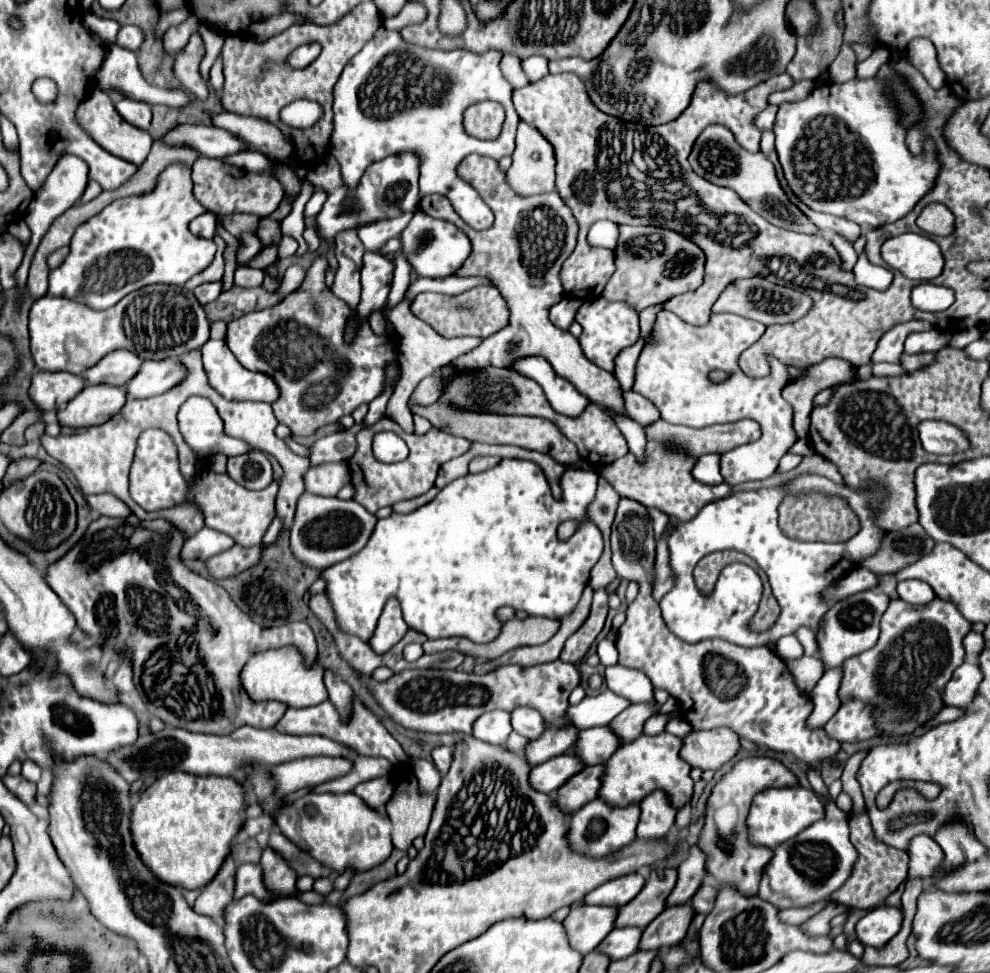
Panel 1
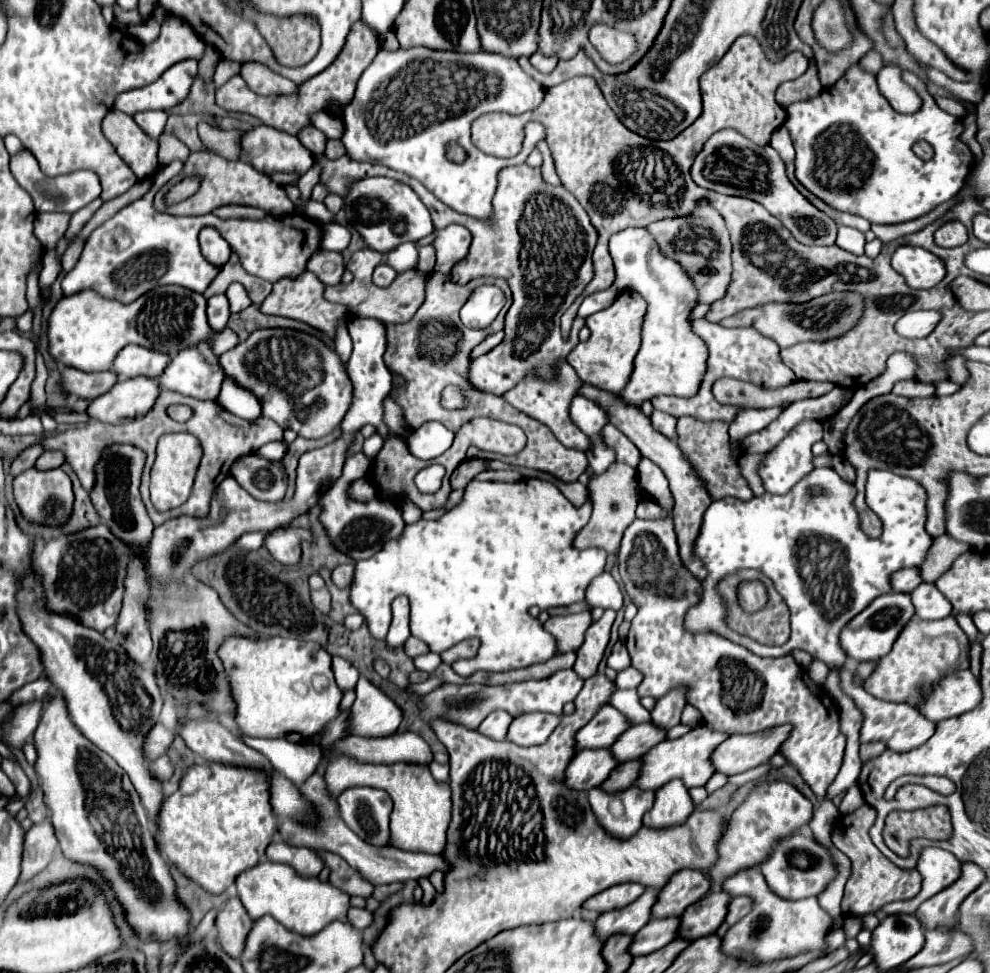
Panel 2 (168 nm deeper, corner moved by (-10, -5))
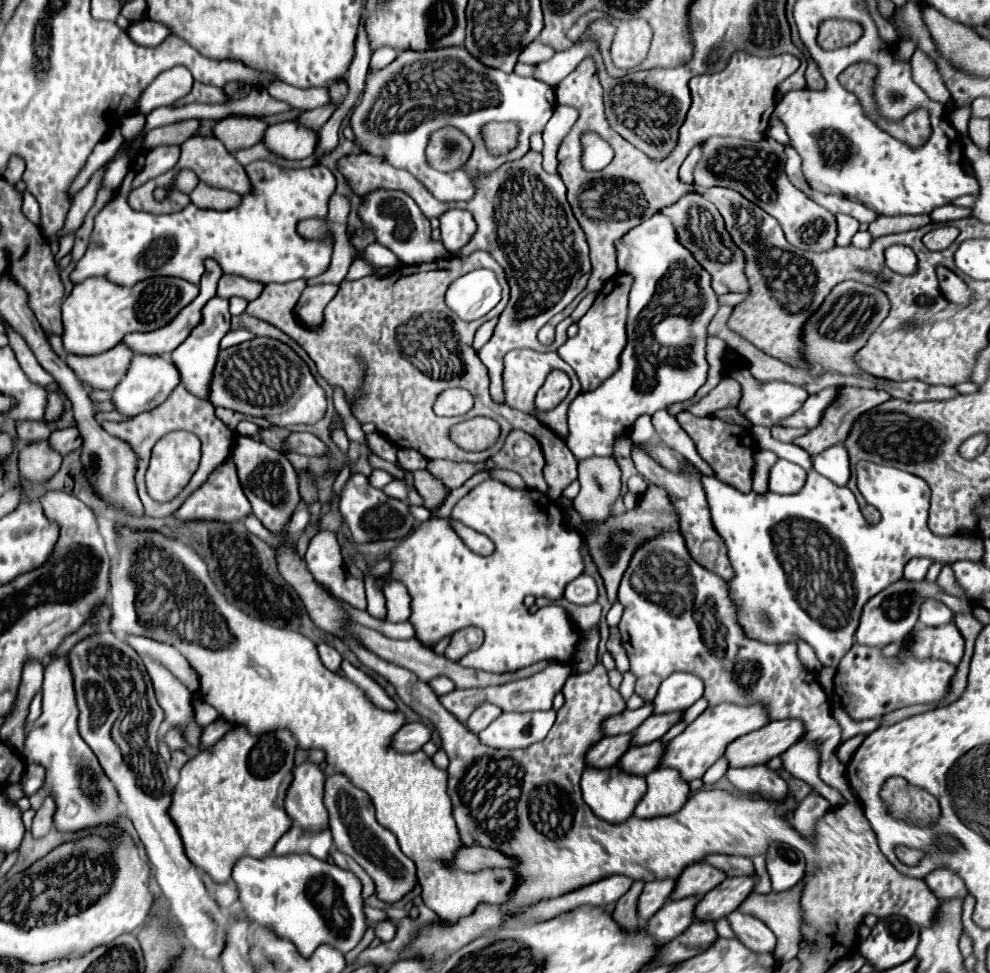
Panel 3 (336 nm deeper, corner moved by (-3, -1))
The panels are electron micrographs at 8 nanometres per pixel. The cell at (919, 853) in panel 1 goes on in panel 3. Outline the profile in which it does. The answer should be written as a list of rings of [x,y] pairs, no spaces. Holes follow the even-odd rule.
[[[937,869],[935,873],[927,875],[925,883],[929,885],[929,889],[941,901],[951,901],[951,899],[963,899],[963,897],[967,897],[965,883],[955,873],[951,873],[949,869]]]

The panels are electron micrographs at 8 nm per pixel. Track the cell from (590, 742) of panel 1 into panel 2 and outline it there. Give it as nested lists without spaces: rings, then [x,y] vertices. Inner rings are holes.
[[[650,723],[630,725],[630,729],[626,729],[622,735],[618,735],[618,739],[612,743],[610,751],[612,751],[614,759],[620,763],[632,761],[632,759],[642,757],[642,753],[646,753],[646,749],[652,749],[658,741],[664,741],[664,733],[666,731],[662,731]]]

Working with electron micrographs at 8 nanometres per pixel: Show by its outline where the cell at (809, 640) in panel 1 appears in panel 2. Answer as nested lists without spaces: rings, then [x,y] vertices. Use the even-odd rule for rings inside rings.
[[[842,665],[842,667],[832,667],[832,671],[838,673],[840,677],[840,687],[842,691],[854,699],[856,707],[862,711],[864,721],[862,721],[862,729],[860,729],[860,743],[874,743],[874,741],[882,741],[888,745],[888,749],[892,751],[910,751],[916,749],[920,745],[924,745],[936,731],[936,723],[922,717],[920,711],[916,711],[914,707],[906,705],[906,703],[888,703],[882,699],[872,697],[870,693],[864,691],[862,685],[858,685],[858,681],[854,681],[854,675]]]

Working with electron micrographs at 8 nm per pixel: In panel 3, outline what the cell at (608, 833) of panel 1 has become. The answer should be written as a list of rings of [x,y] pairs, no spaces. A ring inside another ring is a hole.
[[[587,765],[583,769],[583,775],[581,775],[583,801],[591,807],[591,811],[599,819],[609,821],[609,823],[621,823],[623,819],[629,819],[633,815],[633,809],[635,809],[637,801],[645,795],[645,791],[647,791],[645,777],[627,773],[619,765],[611,765],[607,769],[597,769],[597,767]]]

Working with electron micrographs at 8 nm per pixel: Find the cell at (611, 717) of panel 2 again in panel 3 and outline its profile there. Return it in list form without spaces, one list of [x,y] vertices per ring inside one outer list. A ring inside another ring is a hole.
[[[645,703],[643,707],[629,711],[625,709],[623,713],[611,717],[605,723],[605,735],[621,735],[621,733],[633,733],[649,715],[653,713],[653,703]]]

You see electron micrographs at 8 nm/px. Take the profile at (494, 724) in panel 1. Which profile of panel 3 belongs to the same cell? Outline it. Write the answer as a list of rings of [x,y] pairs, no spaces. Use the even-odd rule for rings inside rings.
[[[483,703],[483,705],[479,705],[473,713],[471,713],[471,717],[469,717],[469,721],[467,721],[467,729],[469,731],[473,731],[473,733],[479,733],[479,729],[485,729],[495,717],[499,717],[501,715],[501,709],[497,707],[497,705],[491,705],[491,703]]]

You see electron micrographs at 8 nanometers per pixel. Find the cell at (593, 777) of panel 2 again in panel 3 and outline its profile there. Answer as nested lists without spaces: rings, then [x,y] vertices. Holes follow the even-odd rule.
[[[631,733],[627,735],[615,735],[615,737],[605,737],[597,745],[593,745],[587,753],[587,765],[595,767],[607,767],[607,765],[617,765],[623,753],[631,747]]]

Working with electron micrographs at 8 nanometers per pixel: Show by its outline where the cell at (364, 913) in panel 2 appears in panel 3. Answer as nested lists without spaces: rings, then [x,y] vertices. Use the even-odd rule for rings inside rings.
[[[383,921],[383,923],[375,923],[375,933],[377,933],[377,937],[381,939],[381,941],[391,941],[393,937],[395,937],[395,931],[397,927],[393,925],[393,923],[389,923],[389,921]]]

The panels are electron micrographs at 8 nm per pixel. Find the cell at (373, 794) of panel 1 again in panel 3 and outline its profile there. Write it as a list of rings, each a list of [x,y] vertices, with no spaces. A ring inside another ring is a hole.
[[[333,773],[325,779],[323,803],[329,813],[329,829],[333,835],[333,845],[337,847],[337,851],[353,857],[369,873],[369,877],[375,881],[377,897],[383,903],[389,905],[397,903],[415,889],[417,885],[415,863],[405,853],[401,853],[395,835],[377,823],[375,807],[367,797],[367,793],[355,787],[347,775]]]

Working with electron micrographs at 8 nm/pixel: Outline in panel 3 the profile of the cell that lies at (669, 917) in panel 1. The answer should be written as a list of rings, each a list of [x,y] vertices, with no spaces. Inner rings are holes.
[[[729,877],[707,895],[703,895],[701,903],[695,909],[695,919],[717,921],[737,911],[737,907],[751,895],[755,887],[753,877]]]

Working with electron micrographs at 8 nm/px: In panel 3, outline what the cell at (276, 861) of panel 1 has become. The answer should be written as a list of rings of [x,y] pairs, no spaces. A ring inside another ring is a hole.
[[[293,825],[275,845],[275,855],[289,855],[289,853],[309,853],[317,859],[327,859],[331,851],[331,833],[329,829],[323,831],[305,831],[299,825]]]

